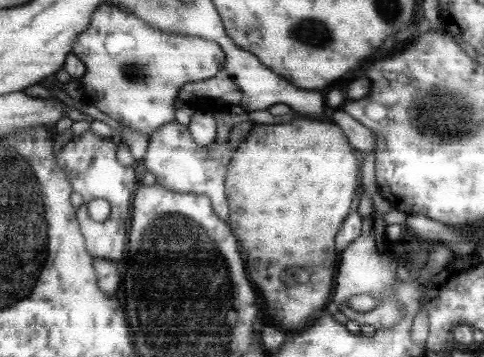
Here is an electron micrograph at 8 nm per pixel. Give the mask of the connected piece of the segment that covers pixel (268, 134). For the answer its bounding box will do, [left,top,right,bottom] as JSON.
[225,119,359,332]

